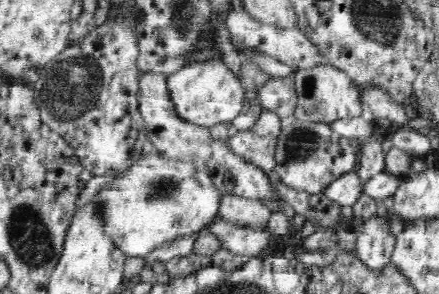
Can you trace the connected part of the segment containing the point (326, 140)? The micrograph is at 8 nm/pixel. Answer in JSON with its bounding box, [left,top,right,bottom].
[273,119,359,194]

